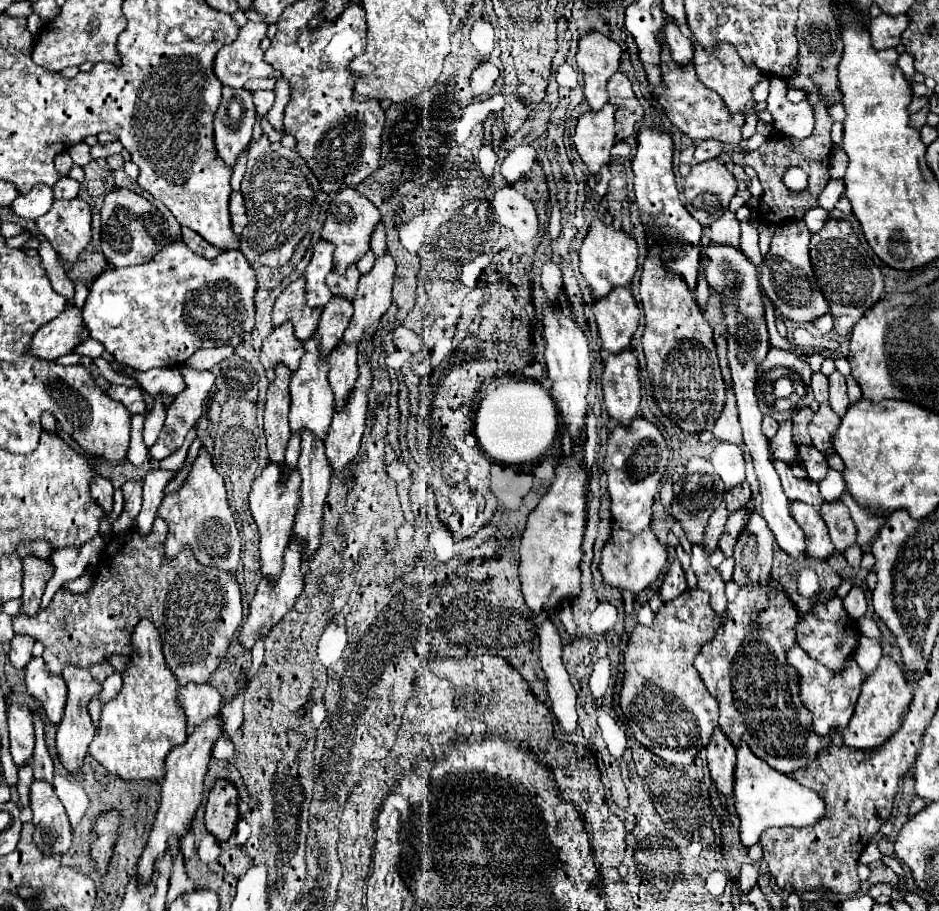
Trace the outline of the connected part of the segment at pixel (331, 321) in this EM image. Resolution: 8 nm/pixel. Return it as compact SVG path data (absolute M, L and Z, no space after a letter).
M330 299L324 309L322 309L322 317L320 317L320 349L324 351L324 357L328 357L328 353L340 343L348 323L352 319L352 305L348 303L348 299Z

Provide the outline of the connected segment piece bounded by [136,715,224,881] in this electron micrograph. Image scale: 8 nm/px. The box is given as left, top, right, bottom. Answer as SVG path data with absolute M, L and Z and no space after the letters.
M220 715L216 719L204 719L196 731L188 735L188 739L182 745L176 745L168 757L166 757L166 779L162 779L162 801L156 813L156 821L148 839L148 845L144 853L138 859L138 875L142 879L150 879L152 875L152 865L156 859L160 859L168 849L176 851L176 843L184 837L186 827L190 825L200 801L202 801L202 781L212 757L212 747L218 737L224 733L224 721Z

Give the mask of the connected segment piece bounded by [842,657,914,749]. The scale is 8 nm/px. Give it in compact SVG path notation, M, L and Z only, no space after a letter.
M882 657L876 671L868 675L862 683L862 693L856 703L856 711L848 723L848 727L842 731L844 745L854 747L854 749L876 749L880 747L890 735L894 735L902 721L904 715L908 713L908 707L912 703L914 691L908 685L900 665L892 657Z

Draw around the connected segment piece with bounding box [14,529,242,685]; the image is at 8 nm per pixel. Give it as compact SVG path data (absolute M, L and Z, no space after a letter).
M128 529L120 535L112 535L110 543L104 547L98 565L94 567L94 585L84 593L70 593L58 591L46 611L36 617L22 619L18 615L14 619L14 631L32 635L44 645L44 663L48 671L58 675L66 665L84 667L88 669L94 663L104 661L108 655L128 655L128 639L126 631L130 633L132 627L142 619L148 617L160 637L166 655L166 663L176 675L180 685L186 683L206 683L212 671L218 667L220 659L226 655L230 641L234 639L240 623L242 623L242 595L236 573L220 571L216 567L204 567L192 551L184 551L176 559L168 559L164 555L164 541L154 539L152 535L140 535L136 529Z

